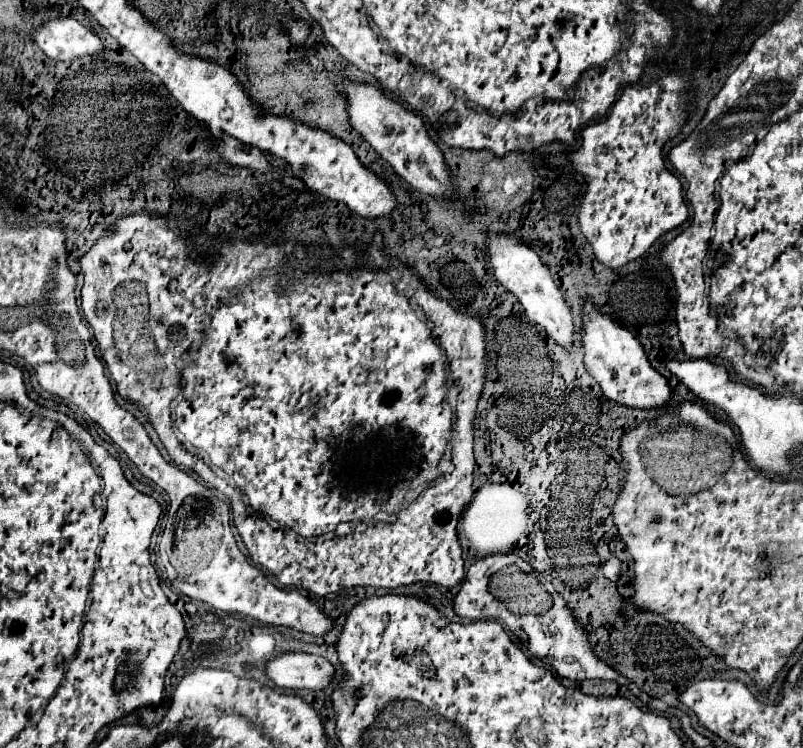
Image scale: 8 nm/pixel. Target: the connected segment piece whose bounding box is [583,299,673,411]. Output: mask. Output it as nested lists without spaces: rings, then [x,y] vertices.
[[[589,299],[585,301],[583,309],[583,331],[585,331],[583,335],[585,367],[599,383],[607,399],[645,411],[661,409],[673,401],[673,389],[669,381],[659,371],[653,369],[639,339],[631,331],[609,319],[607,315],[597,313]]]

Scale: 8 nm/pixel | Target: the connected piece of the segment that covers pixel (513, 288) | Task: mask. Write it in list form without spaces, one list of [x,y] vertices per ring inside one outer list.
[[[507,235],[489,237],[487,253],[491,255],[495,279],[521,301],[525,315],[533,323],[537,323],[541,329],[545,329],[547,335],[551,339],[555,339],[563,351],[569,353],[573,349],[573,335],[575,335],[571,307],[567,305],[563,291],[555,285],[549,269],[541,263],[539,255],[533,249],[529,249],[527,245],[523,245],[519,239],[507,237]]]

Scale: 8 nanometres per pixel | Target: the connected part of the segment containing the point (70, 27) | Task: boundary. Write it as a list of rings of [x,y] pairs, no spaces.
[[[55,17],[33,33],[39,49],[53,61],[71,61],[103,53],[101,39],[73,17]]]

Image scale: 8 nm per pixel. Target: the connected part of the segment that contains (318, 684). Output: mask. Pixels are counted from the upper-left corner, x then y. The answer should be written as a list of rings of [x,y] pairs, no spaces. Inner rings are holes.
[[[283,653],[265,661],[267,677],[283,689],[323,689],[333,671],[327,659],[307,653]]]

